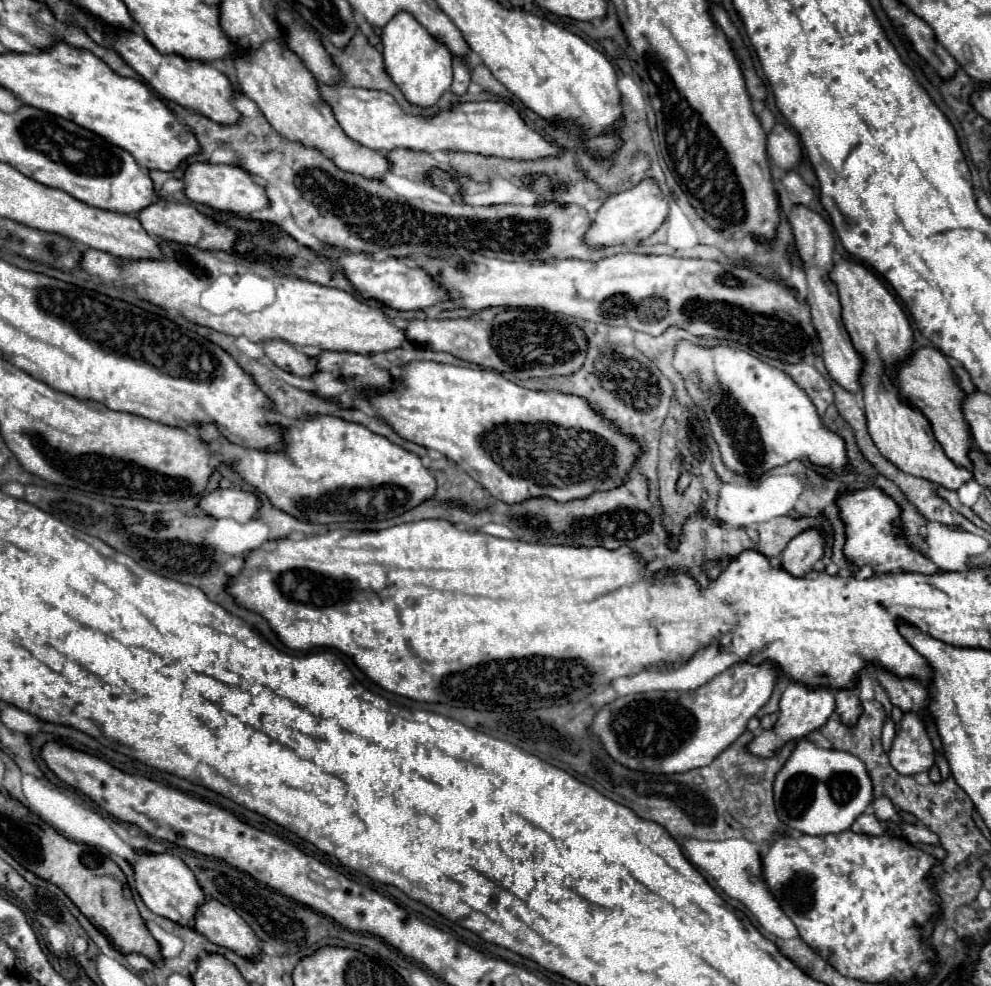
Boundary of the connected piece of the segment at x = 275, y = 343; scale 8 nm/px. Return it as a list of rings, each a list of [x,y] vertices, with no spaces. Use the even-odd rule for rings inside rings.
[[[273,339],[273,341],[265,341],[265,353],[269,359],[275,361],[275,365],[279,365],[281,369],[301,375],[301,377],[309,377],[315,369],[315,361],[313,357],[297,351],[293,345],[281,341],[281,339]]]

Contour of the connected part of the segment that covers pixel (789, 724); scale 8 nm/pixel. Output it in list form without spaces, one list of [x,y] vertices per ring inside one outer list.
[[[789,683],[781,695],[781,711],[779,711],[777,723],[769,731],[761,731],[759,735],[755,735],[747,743],[747,751],[751,755],[769,759],[775,753],[779,753],[785,743],[789,743],[793,739],[803,739],[809,733],[821,729],[833,711],[835,711],[835,697],[831,691],[809,691],[807,687],[801,687],[799,683]]]

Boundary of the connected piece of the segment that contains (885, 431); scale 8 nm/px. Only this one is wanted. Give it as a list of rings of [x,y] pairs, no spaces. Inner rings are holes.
[[[839,259],[829,271],[829,279],[835,283],[839,291],[843,325],[851,335],[855,349],[865,359],[861,387],[863,387],[869,435],[875,441],[877,449],[897,469],[909,475],[923,477],[951,491],[959,489],[963,483],[973,479],[973,473],[967,467],[955,465],[945,455],[943,447],[933,437],[929,421],[915,407],[903,403],[903,399],[897,395],[895,387],[891,385],[891,379],[885,375],[885,365],[893,367],[895,363],[905,359],[913,347],[913,333],[903,309],[899,307],[895,297],[887,291],[887,287],[879,281],[879,277],[873,275],[873,271],[869,271],[861,263]]]

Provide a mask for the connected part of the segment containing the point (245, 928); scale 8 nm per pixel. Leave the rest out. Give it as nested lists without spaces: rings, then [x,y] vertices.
[[[207,899],[197,907],[193,927],[209,941],[235,951],[241,957],[253,959],[261,951],[259,939],[253,929],[227,905],[217,899]]]

